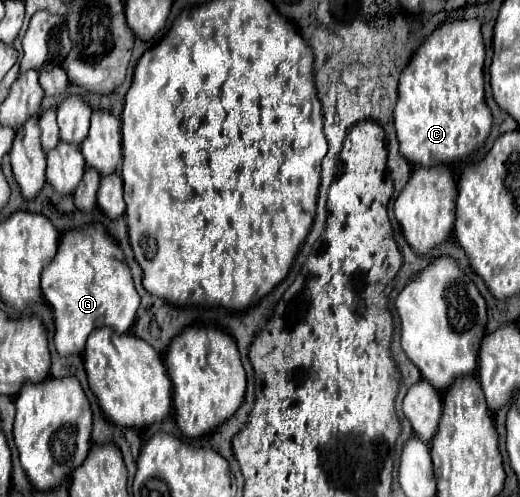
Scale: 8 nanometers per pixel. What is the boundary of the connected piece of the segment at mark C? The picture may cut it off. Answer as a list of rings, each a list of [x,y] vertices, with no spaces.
[[[476,18],[446,22],[420,44],[400,76],[394,124],[400,140],[400,154],[420,166],[450,164],[484,146],[492,128],[492,112],[484,100],[484,42]]]

